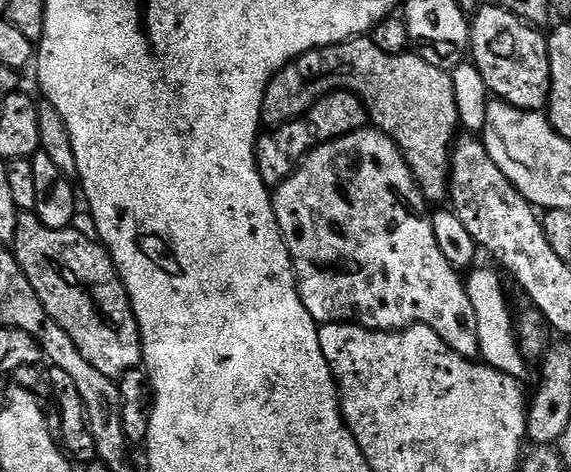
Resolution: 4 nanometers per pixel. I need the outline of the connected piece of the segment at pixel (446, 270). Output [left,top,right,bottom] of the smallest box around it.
[271,127,479,359]

